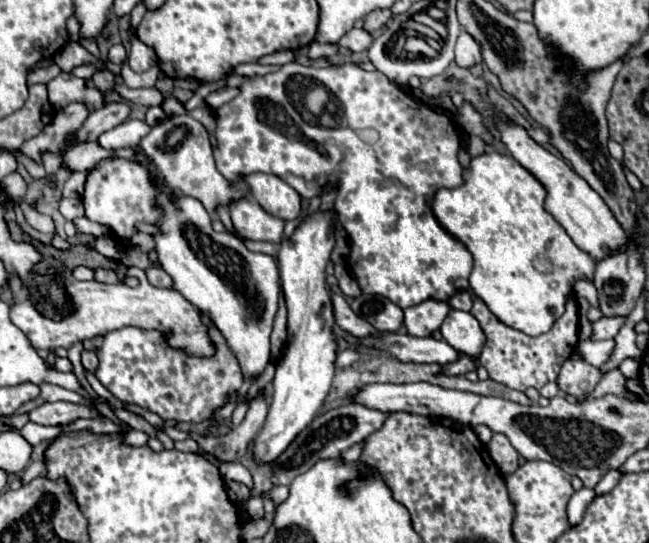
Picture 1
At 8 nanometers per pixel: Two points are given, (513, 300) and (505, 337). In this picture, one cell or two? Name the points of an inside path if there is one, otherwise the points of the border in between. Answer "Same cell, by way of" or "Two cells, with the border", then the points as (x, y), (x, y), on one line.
Two cells, with the border (485, 304), (490, 309), (490, 312), (493, 312), (494, 316), (497, 316), (498, 320), (501, 320), (506, 326), (534, 337)

